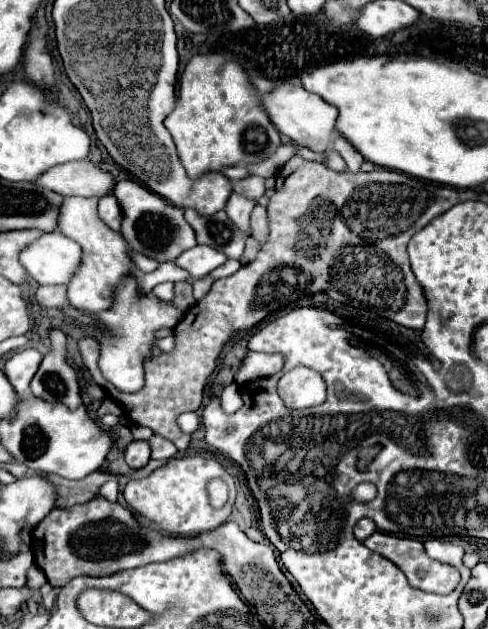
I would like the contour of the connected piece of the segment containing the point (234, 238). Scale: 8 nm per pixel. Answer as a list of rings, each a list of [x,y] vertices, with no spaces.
[[[191,208],[185,210],[185,218],[195,228],[199,244],[209,244],[215,250],[221,250],[227,258],[241,258],[247,238],[239,232],[239,228],[227,218],[223,210],[213,216],[199,216],[199,212]]]

